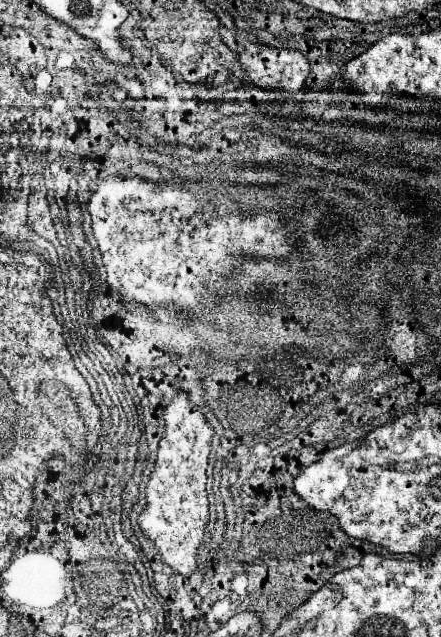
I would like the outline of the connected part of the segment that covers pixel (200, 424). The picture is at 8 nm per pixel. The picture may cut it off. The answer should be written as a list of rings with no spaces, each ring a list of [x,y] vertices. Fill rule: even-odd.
[[[181,388],[165,408],[165,422],[167,434],[159,440],[157,464],[147,484],[147,510],[139,516],[139,526],[159,550],[163,564],[187,578],[199,570],[199,548],[205,542],[205,528],[209,522],[205,482],[215,428],[207,422],[205,414],[187,400]]]

